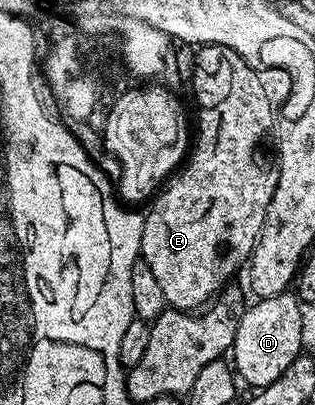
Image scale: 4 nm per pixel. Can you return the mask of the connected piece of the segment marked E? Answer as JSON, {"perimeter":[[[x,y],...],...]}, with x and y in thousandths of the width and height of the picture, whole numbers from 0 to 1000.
{"perimeter":[[[648,109],[622,128],[632,131],[606,178],[606,217],[632,274],[632,328],[622,336],[616,328],[600,393],[575,422],[489,486],[483,514],[463,516],[441,610],[448,640],[498,686],[527,748],[571,765],[632,765],[667,753],[737,699],[733,679],[794,644],[886,437],[883,422],[832,415],[810,388],[822,343],[867,306],[860,247],[822,190],[832,185],[794,168],[765,133],[727,123],[727,114]]]}

